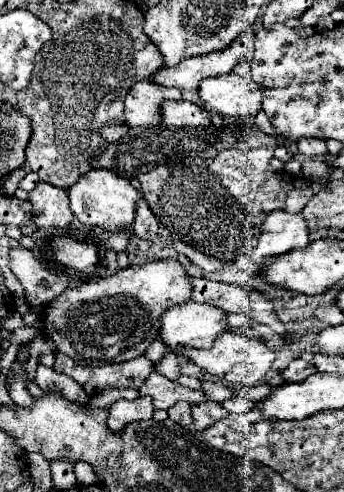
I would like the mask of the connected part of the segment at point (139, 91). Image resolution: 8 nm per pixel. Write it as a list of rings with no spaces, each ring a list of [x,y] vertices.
[[[155,81],[133,83],[131,91],[125,97],[125,123],[129,127],[153,127],[159,119],[161,101],[181,99],[181,91],[175,87],[157,87]]]

